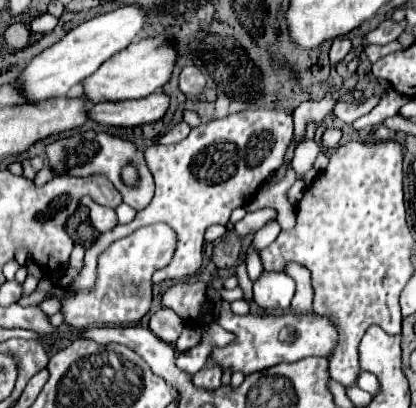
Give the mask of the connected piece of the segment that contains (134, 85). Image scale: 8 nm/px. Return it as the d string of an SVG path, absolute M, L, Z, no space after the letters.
M162 35L134 41L122 53L116 53L114 57L110 57L110 61L100 65L100 69L84 81L84 95L92 105L98 103L100 97L106 101L126 101L126 99L148 97L150 93L162 89L170 81L178 57L180 57L178 49L166 43Z

